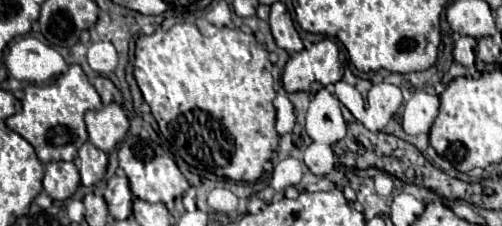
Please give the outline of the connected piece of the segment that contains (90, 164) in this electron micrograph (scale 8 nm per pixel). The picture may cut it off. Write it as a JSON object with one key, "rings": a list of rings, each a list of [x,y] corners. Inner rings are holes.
{"rings":[[[86,142],[78,150],[78,170],[81,185],[94,186],[98,180],[102,180],[106,166],[108,166],[106,152],[96,148],[94,144]]]}

